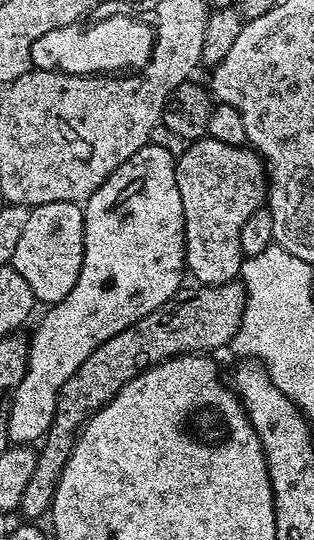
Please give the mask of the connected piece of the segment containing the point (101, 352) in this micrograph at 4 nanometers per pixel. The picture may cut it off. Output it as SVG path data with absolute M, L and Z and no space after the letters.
M242 283L205 284L195 288L180 287L169 302L157 306L145 318L130 324L121 334L113 334L109 342L97 346L81 366L61 386L57 393L57 406L53 422L44 436L36 455L33 474L25 488L19 512L24 519L35 522L50 511L60 477L72 456L78 435L93 414L97 414L137 374L157 366L174 356L215 354L218 348L226 349L241 326L241 318L247 301L247 289Z

